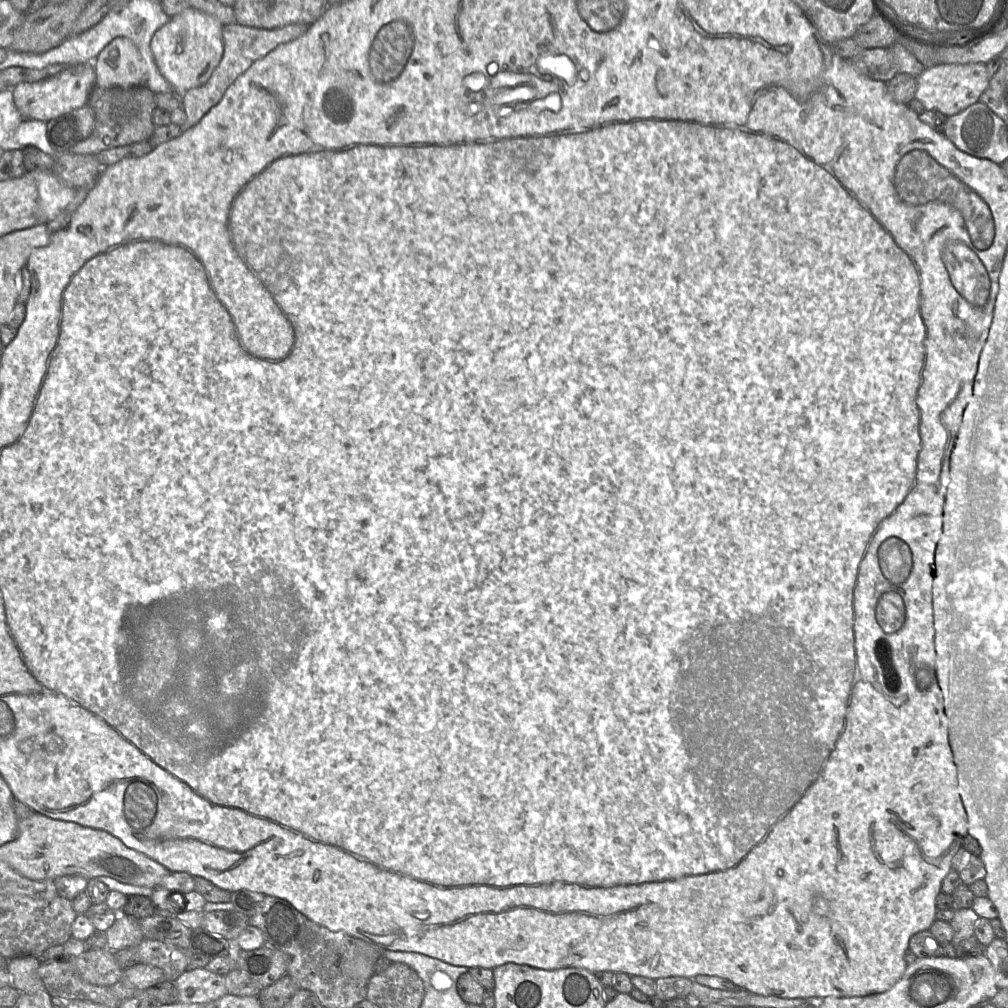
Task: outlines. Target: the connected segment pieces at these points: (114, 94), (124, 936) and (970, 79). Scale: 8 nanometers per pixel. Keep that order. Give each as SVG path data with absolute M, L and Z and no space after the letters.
M95 85L88 99L95 114L95 127L91 135L74 145L70 152L95 155L101 151L149 140L156 128L153 111L156 106L155 93L146 85L133 87L100 87Z
M118 914L114 924L105 932L108 949L118 951L127 947L137 947L144 939L140 927L140 920L125 915Z
M985 63L937 64L926 67L916 77L915 98L923 104L925 110L936 110L948 117L979 101L988 84Z

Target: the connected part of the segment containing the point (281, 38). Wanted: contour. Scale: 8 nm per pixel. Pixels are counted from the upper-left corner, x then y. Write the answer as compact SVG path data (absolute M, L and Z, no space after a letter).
M238 23L223 26L222 39L224 44L223 56L214 69L209 80L203 85L182 93L182 108L186 113L184 128L193 128L224 96L229 86L245 72L255 61L264 57L280 44L295 40L309 28L303 23L293 23L275 29L255 28Z

